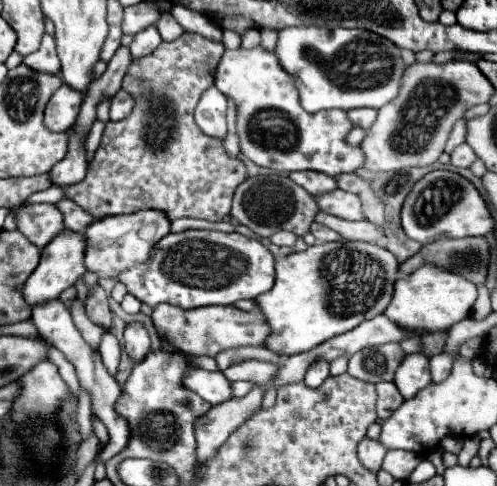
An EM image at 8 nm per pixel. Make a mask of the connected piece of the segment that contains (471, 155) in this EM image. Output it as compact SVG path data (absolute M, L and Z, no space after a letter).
M461 144L451 152L451 164L453 166L461 166L461 168L469 168L473 162L477 160L473 148L469 144Z

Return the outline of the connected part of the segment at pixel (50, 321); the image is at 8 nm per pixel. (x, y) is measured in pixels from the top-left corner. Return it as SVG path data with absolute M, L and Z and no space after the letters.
M53 300L53 302L47 302L47 304L41 304L41 306L35 306L33 308L33 316L31 316L33 324L37 326L39 334L43 338L47 338L51 344L55 344L57 350L61 350L65 354L65 358L69 362L73 362L75 370L77 370L77 378L79 378L79 384L81 388L91 396L91 410L93 414L107 426L109 430L109 442L107 446L103 448L103 452L99 454L99 460L107 462L111 460L111 456L119 454L123 448L127 448L127 440L131 438L131 428L127 424L127 420L123 420L123 416L119 416L115 412L115 402L121 394L121 386L109 376L107 368L103 366L101 362L101 356L97 350L93 350L81 336L81 332L77 330L71 314L69 314L69 308L61 302L61 300Z

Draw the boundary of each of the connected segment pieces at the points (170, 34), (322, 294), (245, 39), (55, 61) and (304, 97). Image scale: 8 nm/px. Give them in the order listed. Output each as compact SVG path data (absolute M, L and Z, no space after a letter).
M165 12L161 16L161 20L157 22L157 30L161 34L163 40L177 40L185 30L181 28L181 24L171 16L171 12Z
M371 242L315 244L305 252L293 252L275 264L275 286L257 298L273 334L267 348L281 356L307 352L327 338L339 336L363 320L385 312L393 296L399 262L387 250Z
M251 29L245 32L241 37L241 46L251 49L260 45L261 33L258 29Z
M43 34L39 50L29 54L25 58L25 64L33 70L39 70L39 72L59 74L61 64L59 64L59 58L57 58L57 52L55 52L55 40L53 40L51 34Z
M289 26L279 32L277 40L277 58L291 76L297 78L297 90L301 94L301 104L307 112L319 110L353 110L353 108L381 108L391 102L401 88L401 78L405 72L403 58L399 56L399 48L391 44L391 40L383 40L383 36L375 36L367 30L349 30L349 28L323 28L323 26Z

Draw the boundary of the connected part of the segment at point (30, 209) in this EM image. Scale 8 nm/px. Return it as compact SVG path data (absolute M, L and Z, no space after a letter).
M19 204L9 208L9 214L15 216L17 230L39 248L63 230L63 216L55 204Z

